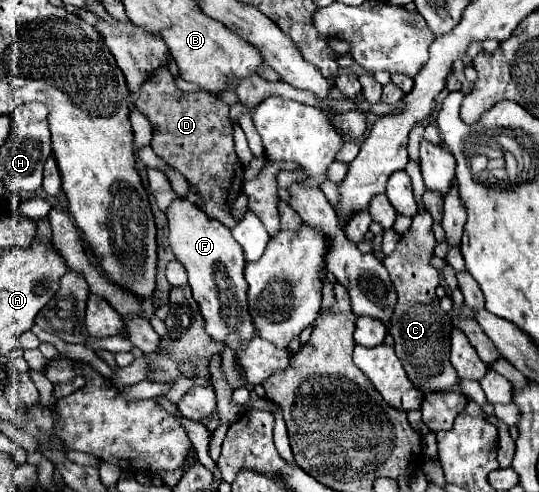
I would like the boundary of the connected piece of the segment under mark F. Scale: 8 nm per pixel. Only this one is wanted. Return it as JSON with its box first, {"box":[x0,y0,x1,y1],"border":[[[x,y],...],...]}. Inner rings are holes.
{"box":[168,199,254,349],"border":[[[174,199],[168,207],[168,243],[176,257],[186,267],[188,283],[192,287],[194,299],[200,305],[202,317],[206,321],[206,331],[216,341],[226,341],[230,349],[238,349],[246,343],[254,333],[254,325],[250,321],[246,291],[248,285],[244,281],[244,251],[240,243],[230,235],[230,229],[224,227],[218,219],[208,217],[198,205],[188,199]]]}

